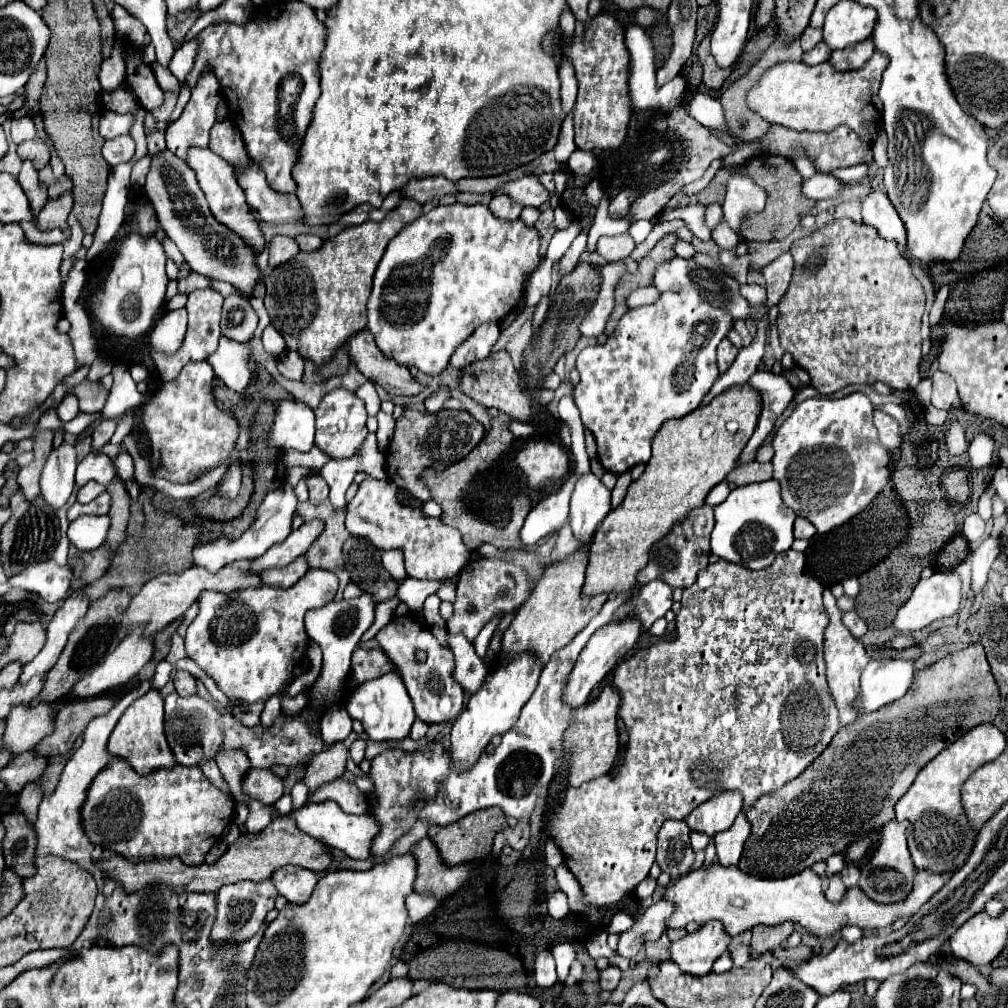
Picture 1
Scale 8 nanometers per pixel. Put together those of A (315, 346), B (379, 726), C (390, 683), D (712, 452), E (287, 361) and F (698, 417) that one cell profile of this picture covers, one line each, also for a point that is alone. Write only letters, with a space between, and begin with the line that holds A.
A
B C
D F
E

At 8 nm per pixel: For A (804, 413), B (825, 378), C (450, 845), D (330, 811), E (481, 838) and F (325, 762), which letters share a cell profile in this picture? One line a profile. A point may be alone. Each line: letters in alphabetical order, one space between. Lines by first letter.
A
B
C E
D
F

